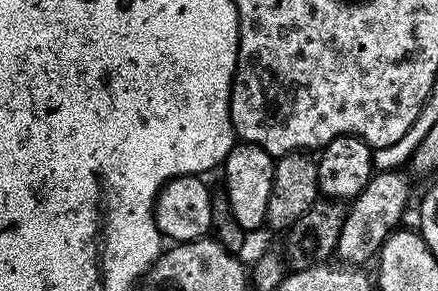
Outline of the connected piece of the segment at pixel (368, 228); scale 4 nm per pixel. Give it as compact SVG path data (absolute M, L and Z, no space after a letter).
M397 169L377 171L366 188L351 201L336 245L337 257L343 263L362 266L364 262L370 262L379 253L388 235L399 227L410 196L410 186L402 173Z

